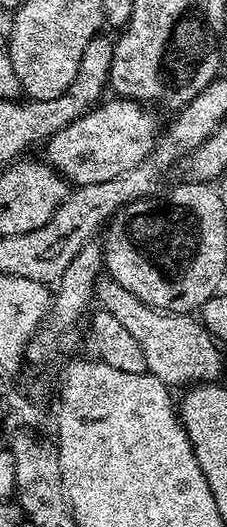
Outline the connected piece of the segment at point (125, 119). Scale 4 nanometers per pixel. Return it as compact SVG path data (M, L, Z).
M108 97L91 108L80 119L68 123L61 131L47 140L49 167L60 172L69 184L76 187L98 185L98 181L120 179L122 173L130 173L153 151L162 131L160 119L151 106L134 99Z

